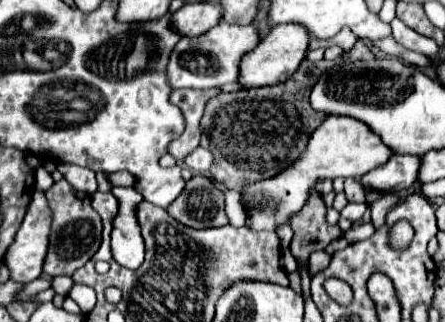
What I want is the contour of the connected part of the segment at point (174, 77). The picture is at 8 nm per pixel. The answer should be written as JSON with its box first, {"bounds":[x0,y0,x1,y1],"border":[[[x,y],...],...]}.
{"bounds":[167,23,259,89],"border":[[[229,23],[215,25],[213,29],[209,29],[209,33],[203,33],[201,37],[193,37],[193,39],[183,37],[171,51],[167,63],[167,83],[171,89],[179,89],[179,87],[207,89],[207,87],[219,87],[223,83],[235,83],[243,53],[253,49],[257,41],[259,37],[253,25],[243,27]]]}

